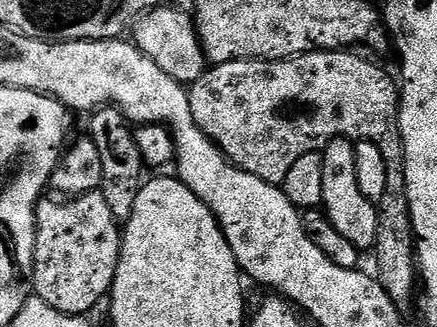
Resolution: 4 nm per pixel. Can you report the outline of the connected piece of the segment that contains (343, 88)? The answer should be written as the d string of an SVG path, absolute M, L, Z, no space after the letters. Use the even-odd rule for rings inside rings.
M352 50L347 51L308 51L305 55L296 55L294 59L279 59L270 61L268 59L236 59L230 63L218 63L210 66L189 88L189 100L191 101L191 113L195 113L195 121L207 137L211 137L213 144L224 153L230 161L237 167L241 167L247 173L259 177L268 183L284 184L287 172L290 171L291 165L299 161L299 157L307 157L307 153L320 153L325 147L336 139L351 139L371 145L379 145L383 153L383 161L387 161L387 193L381 198L377 207L377 220L379 229L377 230L377 245L375 256L377 255L376 278L380 279L383 289L399 305L406 305L413 299L413 290L419 287L419 268L417 266L417 249L413 237L413 226L411 225L411 213L409 212L409 202L405 196L405 146L401 140L401 96L399 94L398 84L380 67L377 63L368 63L364 59L364 54L354 53Z

